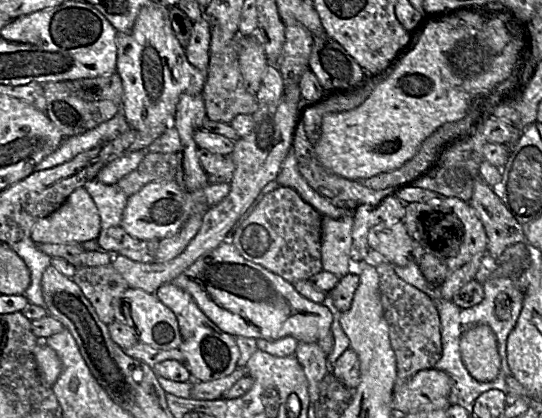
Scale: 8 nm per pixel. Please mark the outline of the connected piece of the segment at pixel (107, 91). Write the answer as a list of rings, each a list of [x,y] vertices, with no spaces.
[[[117,72],[93,78],[61,81],[65,91],[69,91],[85,101],[111,100],[121,106],[123,101],[122,80]]]

